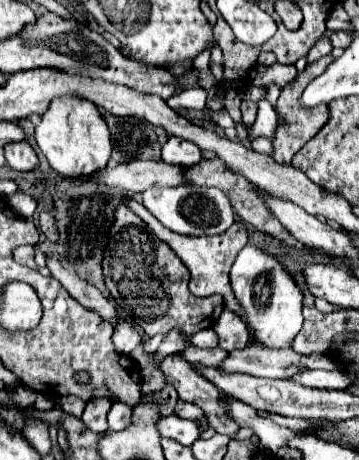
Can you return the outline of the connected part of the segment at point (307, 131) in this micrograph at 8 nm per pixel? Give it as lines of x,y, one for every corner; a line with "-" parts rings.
326,55
326,57
320,57
316,63
308,63
306,69
300,71
300,73
296,75
296,79
294,79
292,83
288,83
288,85
282,89
282,93
280,93
278,101
276,101
278,127
276,127
276,131
274,131
272,155
270,155
270,157
276,159
278,163
290,163
292,157
326,125
326,121
328,121
328,117
330,117
328,105
322,103
322,105
310,107
310,109
308,109
308,107
302,107
302,105
300,105
300,95
302,95
302,91
306,89
306,85
308,85
312,79
316,79
320,73
326,71
326,67
328,67
332,61
334,61
334,57
332,57
332,55

